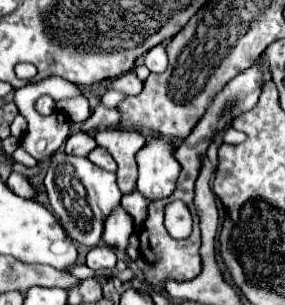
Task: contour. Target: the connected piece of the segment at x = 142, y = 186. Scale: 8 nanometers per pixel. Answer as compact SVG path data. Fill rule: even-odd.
M152 138L136 156L138 190L146 200L168 198L180 174L180 164L172 156L172 146L164 138Z

